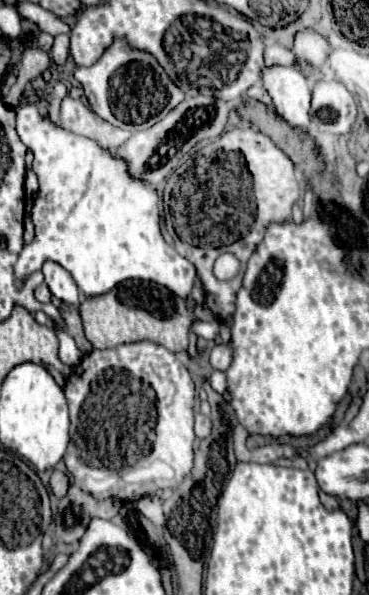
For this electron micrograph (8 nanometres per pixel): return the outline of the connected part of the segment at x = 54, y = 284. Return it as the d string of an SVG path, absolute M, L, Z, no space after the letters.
M47 261L43 265L43 275L45 275L45 285L49 287L53 297L61 299L67 305L79 305L79 289L69 271L65 271L59 263Z

